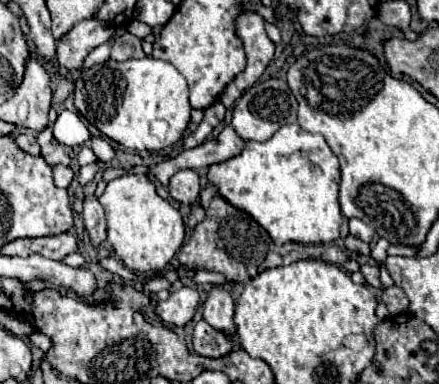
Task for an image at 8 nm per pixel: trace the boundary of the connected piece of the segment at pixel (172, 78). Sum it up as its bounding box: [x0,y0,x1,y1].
[74,56,190,152]

